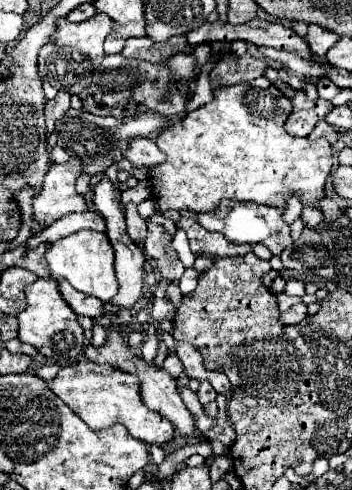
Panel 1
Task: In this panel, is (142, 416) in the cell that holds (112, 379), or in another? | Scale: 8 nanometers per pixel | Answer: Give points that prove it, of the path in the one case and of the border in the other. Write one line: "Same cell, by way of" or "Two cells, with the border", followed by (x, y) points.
Same cell, by way of (137, 416)

